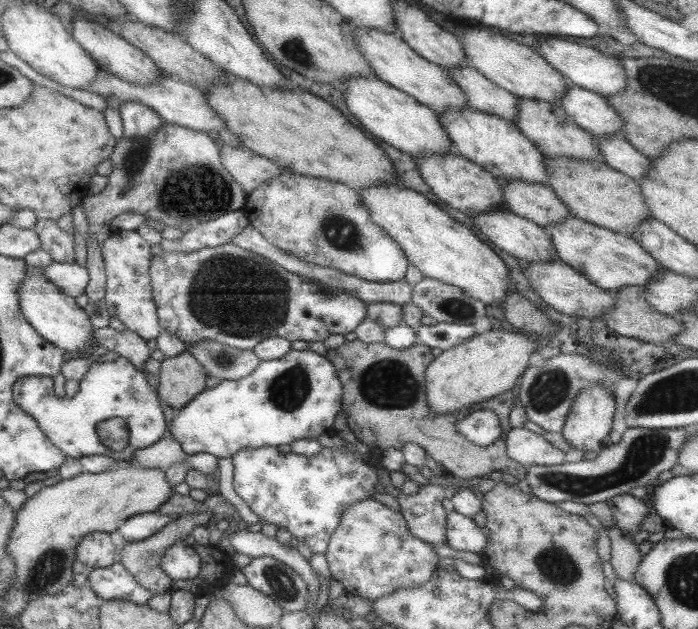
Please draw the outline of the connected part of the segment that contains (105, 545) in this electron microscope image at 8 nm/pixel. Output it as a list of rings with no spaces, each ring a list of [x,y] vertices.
[[[94,532],[84,536],[78,544],[76,559],[88,570],[106,568],[116,562],[116,548],[108,532]]]

